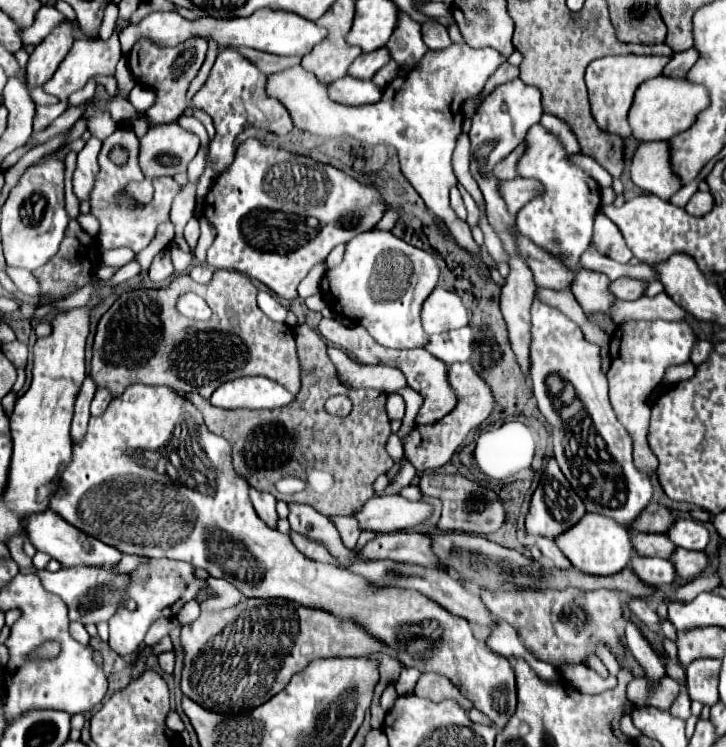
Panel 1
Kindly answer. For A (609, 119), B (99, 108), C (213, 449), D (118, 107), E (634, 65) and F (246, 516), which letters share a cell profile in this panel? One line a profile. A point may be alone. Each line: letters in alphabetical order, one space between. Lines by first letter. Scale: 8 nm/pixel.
A E
B
C F
D

